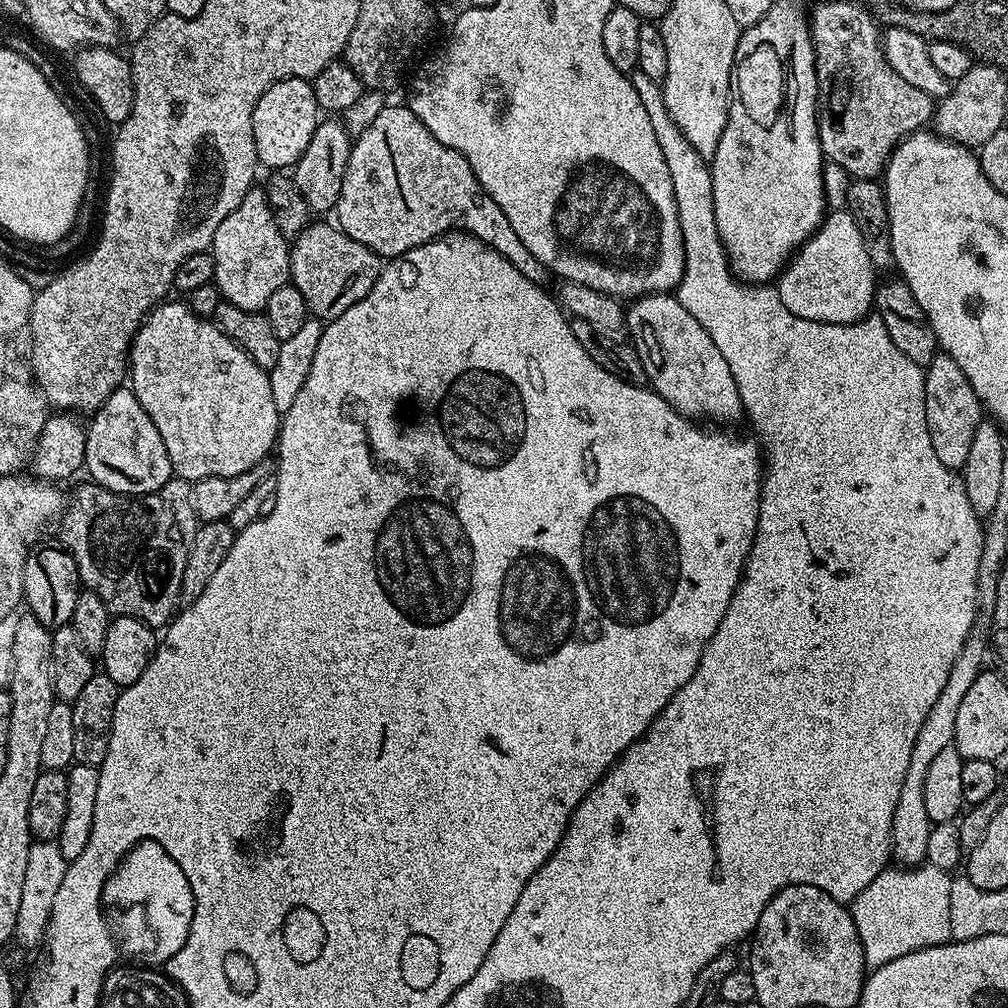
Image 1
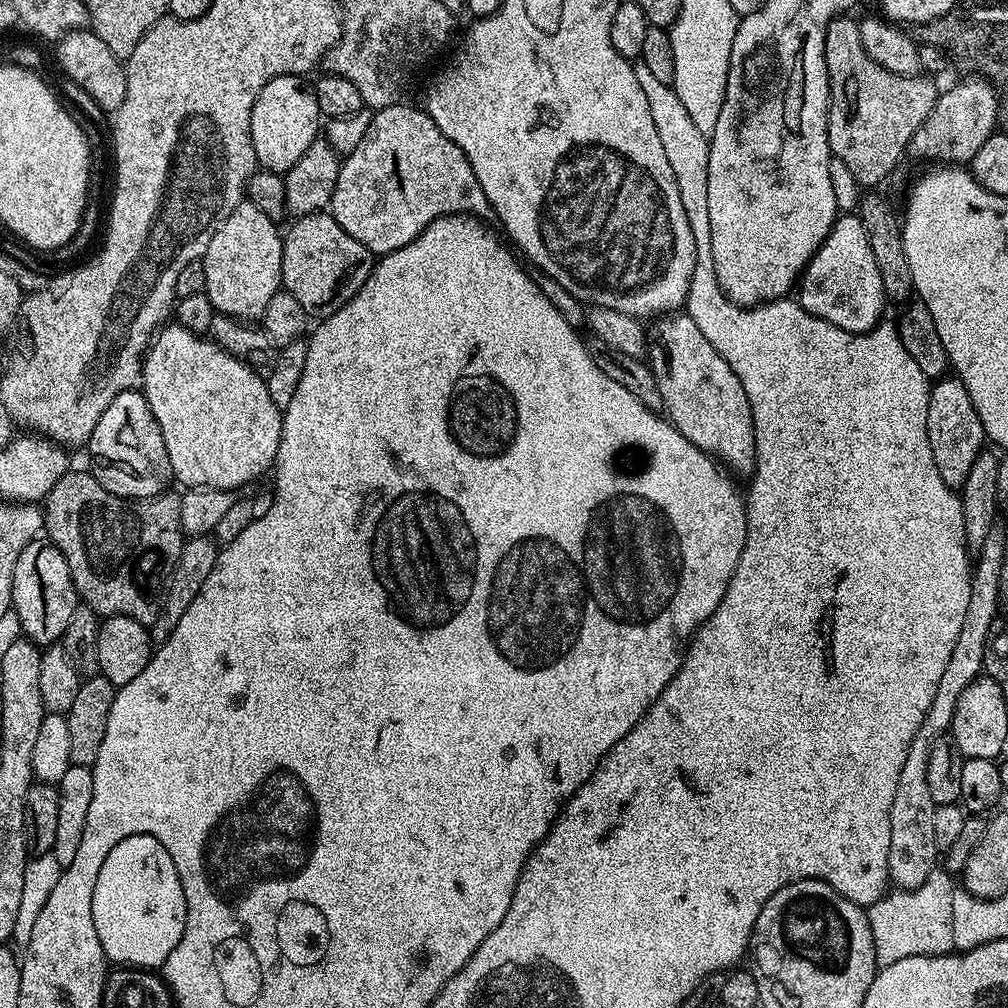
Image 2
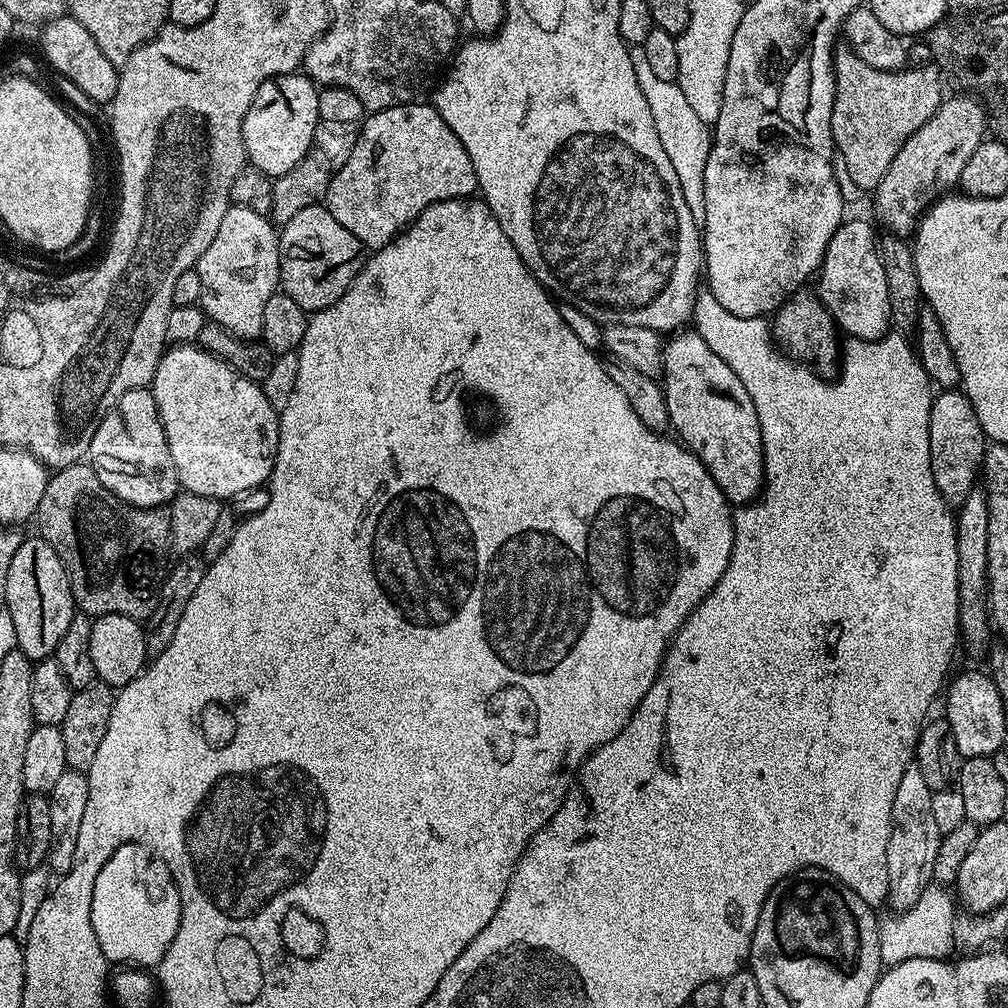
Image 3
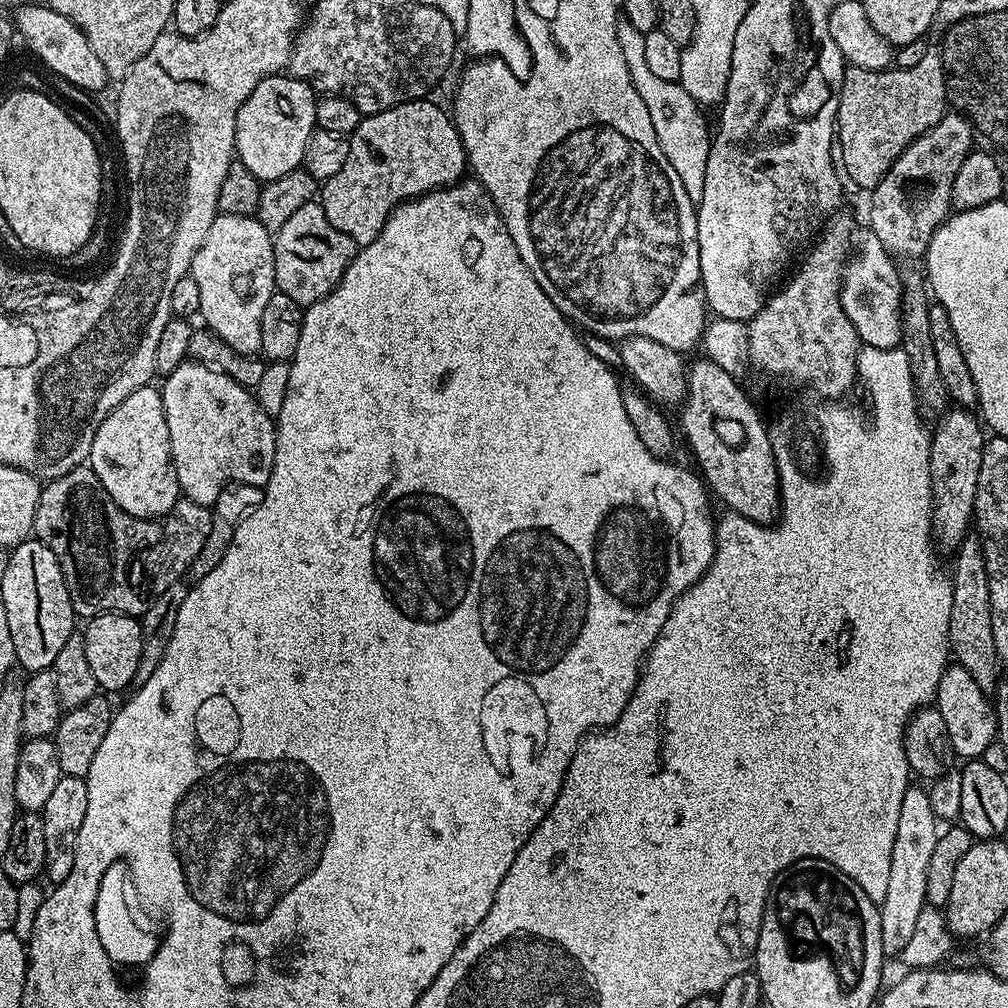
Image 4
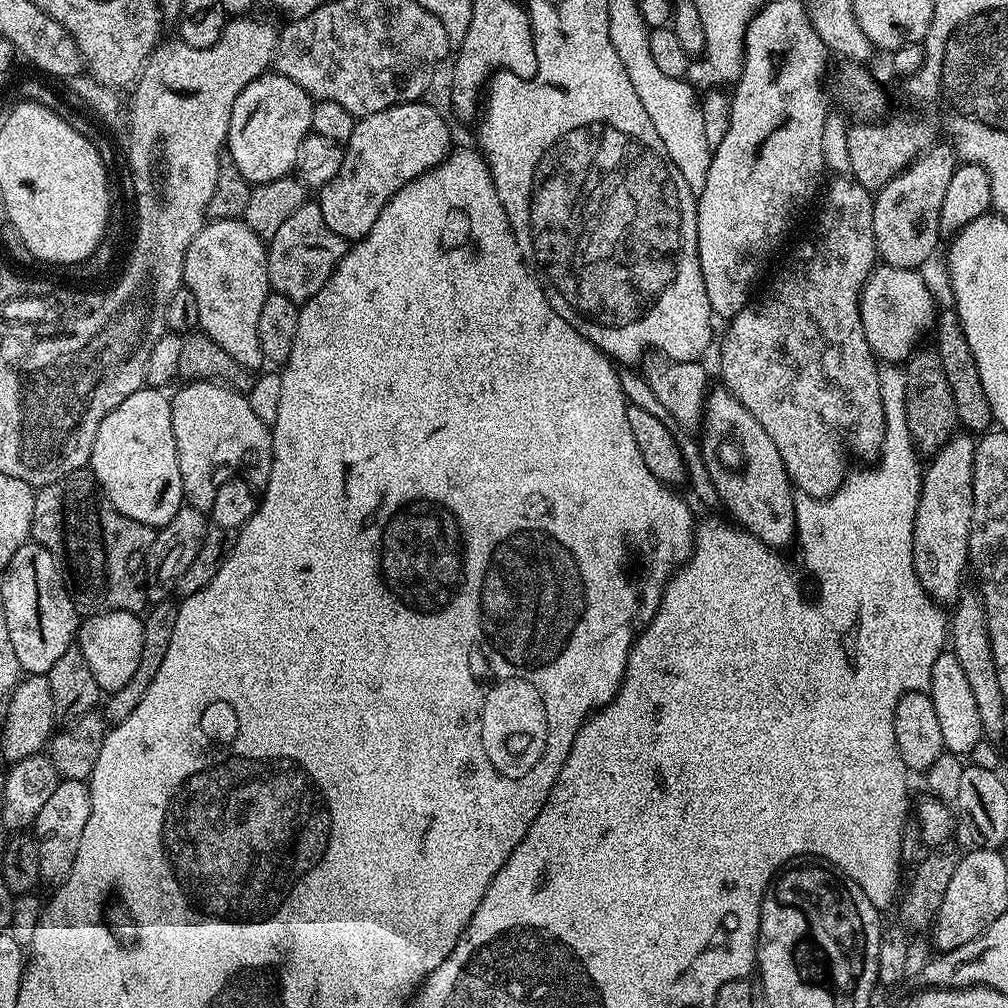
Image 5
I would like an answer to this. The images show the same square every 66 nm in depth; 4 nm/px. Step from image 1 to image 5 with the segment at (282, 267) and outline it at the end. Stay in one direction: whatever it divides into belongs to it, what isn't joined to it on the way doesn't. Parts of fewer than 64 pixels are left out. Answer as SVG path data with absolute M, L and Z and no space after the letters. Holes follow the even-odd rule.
M243 219L212 220L205 223L186 250L182 284L194 294L194 302L198 302L199 331L214 338L214 342L218 342L218 346L222 346L222 350L226 350L226 354L234 358L234 362L246 369L256 370L259 364L265 363L262 346L258 343L258 314L270 291L268 250L265 241L260 240L258 234L254 234L254 230L250 230L250 226Z

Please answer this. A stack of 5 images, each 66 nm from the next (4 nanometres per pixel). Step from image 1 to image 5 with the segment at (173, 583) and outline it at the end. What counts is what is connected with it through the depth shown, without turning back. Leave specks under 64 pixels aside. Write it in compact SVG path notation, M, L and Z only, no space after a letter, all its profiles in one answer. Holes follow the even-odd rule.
M81 470L79 472L71 472L68 476L58 478L58 482L50 482L42 489L36 492L36 501L34 502L34 518L32 519L31 539L42 545L46 550L50 550L50 554L60 566L60 573L64 579L64 585L68 587L70 598L74 602L77 613L95 614L98 612L135 612L143 613L146 608L145 599L145 569L150 546L154 546L154 538L157 529L146 526L142 522L134 522L134 518L126 518L126 514L120 511L105 498L104 493L100 491L100 483L96 481L91 471Z

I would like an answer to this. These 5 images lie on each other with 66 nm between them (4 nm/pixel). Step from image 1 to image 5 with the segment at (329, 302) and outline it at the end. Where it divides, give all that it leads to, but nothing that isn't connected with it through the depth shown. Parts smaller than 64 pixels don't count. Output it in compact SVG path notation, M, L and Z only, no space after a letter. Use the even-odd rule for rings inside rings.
M306 202L286 218L286 222L278 229L278 234L267 245L268 250L268 283L271 291L290 298L298 306L303 305L318 290L322 290L325 282L332 277L332 271L338 266L346 251L346 242L330 226L326 226L326 218L322 218L319 203Z

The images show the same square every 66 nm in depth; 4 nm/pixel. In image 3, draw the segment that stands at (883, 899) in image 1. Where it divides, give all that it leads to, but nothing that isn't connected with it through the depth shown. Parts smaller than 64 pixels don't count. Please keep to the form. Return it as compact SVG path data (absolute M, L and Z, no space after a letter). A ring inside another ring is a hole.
M933 882L922 891L922 896L914 906L889 914L885 920L883 917L879 921L881 965L901 964L914 958L949 959L956 952L954 944L954 926L958 917L956 908L958 909L958 904L953 893L947 887Z

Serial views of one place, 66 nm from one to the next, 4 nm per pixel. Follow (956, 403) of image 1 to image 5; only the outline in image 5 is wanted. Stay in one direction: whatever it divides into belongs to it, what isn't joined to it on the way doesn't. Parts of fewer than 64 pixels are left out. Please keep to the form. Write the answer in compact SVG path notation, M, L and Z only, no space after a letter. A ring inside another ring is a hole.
M953 434L927 461L922 475L924 481L920 487L918 510L914 518L914 570L918 574L918 582L926 590L931 600L941 606L955 605L960 598L960 593L965 587L964 571L969 571L968 543L970 542L970 522L974 514L974 454L976 453L976 440L971 435Z

